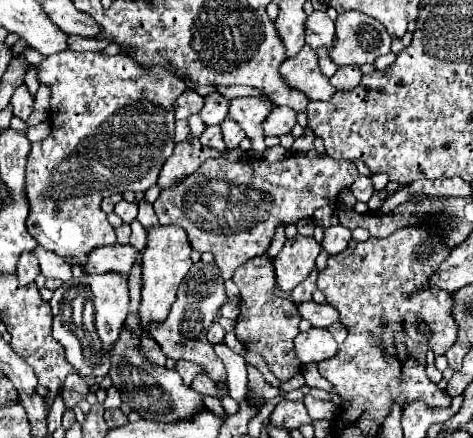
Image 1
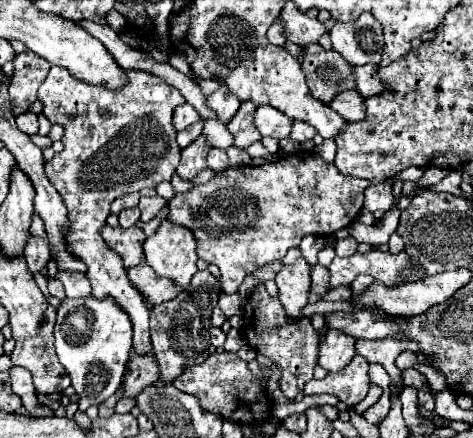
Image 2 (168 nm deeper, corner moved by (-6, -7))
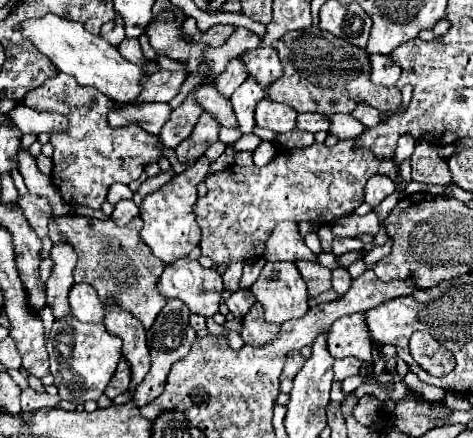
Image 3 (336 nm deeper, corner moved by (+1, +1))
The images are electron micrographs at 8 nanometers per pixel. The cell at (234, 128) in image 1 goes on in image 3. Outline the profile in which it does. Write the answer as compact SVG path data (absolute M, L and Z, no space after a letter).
M247 78L231 96L231 104L233 104L233 112L237 118L237 128L241 130L241 134L249 134L255 128L255 106L259 100L265 98L265 92L261 90L261 86L253 80Z

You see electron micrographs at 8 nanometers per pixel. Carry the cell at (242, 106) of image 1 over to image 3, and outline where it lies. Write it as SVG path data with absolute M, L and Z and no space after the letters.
M263 98L261 104L257 104L255 110L255 122L259 128L269 128L275 134L283 134L295 128L295 116L297 112L285 104L273 102L269 98Z

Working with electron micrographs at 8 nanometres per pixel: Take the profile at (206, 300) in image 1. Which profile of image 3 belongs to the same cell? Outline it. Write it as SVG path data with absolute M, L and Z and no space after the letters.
M167 300L165 308L153 322L153 328L149 328L147 342L149 342L149 350L151 350L151 370L145 376L145 380L137 386L137 392L133 394L133 402L137 406L145 406L147 402L155 400L163 392L163 386L165 386L171 366L179 358L187 356L191 350L191 344L197 340L197 332L193 328L189 328L189 314L191 314L189 308L185 308L185 304L181 304L181 300Z

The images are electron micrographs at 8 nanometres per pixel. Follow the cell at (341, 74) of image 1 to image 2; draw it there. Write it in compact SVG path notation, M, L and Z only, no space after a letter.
M364 64L364 66L356 66L356 88L364 98L382 94L386 84L380 80L378 76L378 66L376 64Z

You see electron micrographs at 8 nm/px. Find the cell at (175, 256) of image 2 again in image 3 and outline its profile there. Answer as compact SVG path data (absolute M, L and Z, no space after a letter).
M201 156L191 168L177 174L173 182L165 184L157 192L149 194L141 204L141 218L145 222L141 228L141 240L165 264L173 264L173 260L187 256L201 240L199 224L195 222L195 214L191 208L197 200L197 184L205 180L205 176L209 174L209 168L211 168L211 160L207 156Z

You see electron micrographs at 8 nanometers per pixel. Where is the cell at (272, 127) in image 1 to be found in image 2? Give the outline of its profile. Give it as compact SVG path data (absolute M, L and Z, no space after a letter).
M294 122L294 126L292 126L292 140L296 140L296 142L306 142L306 140L312 140L316 136L316 130L310 126L310 124L306 124L306 122Z

